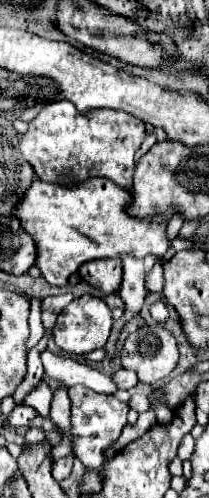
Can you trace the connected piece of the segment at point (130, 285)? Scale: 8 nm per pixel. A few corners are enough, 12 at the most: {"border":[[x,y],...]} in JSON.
{"border":[[123,254],[119,296],[125,314],[105,346],[109,356],[125,324],[139,314],[147,294],[143,258]]}

